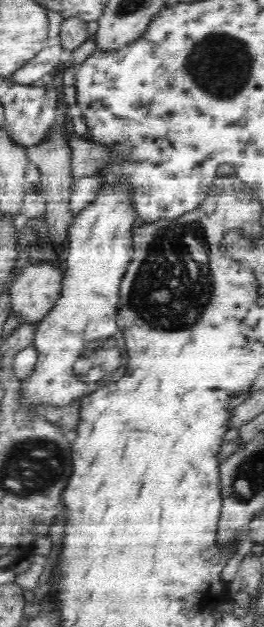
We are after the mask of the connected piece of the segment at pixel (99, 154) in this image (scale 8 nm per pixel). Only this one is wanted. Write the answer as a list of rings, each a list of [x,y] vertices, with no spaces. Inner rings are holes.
[[[76,133],[69,136],[72,181],[80,177],[92,177],[98,169],[106,165],[108,155],[110,155],[108,147],[96,144],[86,137],[83,138],[78,137]]]

